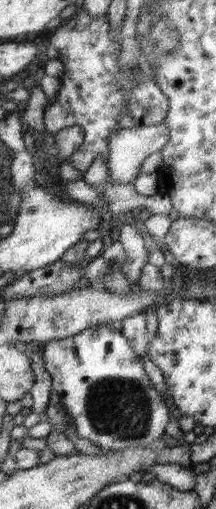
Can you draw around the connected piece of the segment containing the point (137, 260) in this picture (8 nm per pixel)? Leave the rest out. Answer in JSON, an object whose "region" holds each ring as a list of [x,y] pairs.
{"region":[[[135,224],[121,225],[119,242],[123,244],[125,252],[127,252],[127,261],[122,267],[122,272],[127,280],[132,283],[138,283],[141,268],[149,263],[149,252],[145,244],[143,234],[135,228]]]}

